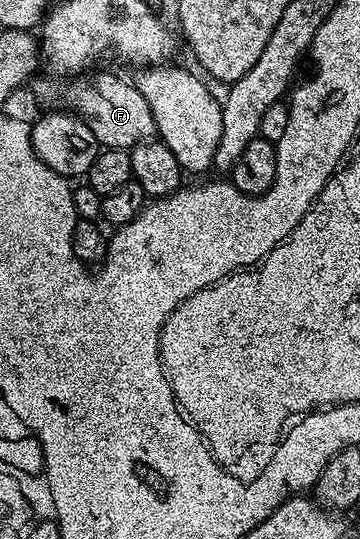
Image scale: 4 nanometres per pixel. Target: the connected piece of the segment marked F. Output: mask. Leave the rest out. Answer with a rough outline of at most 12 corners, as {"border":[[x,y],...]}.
{"border":[[108,71],[70,80],[69,112],[101,148],[131,149],[156,135],[135,82]]}

